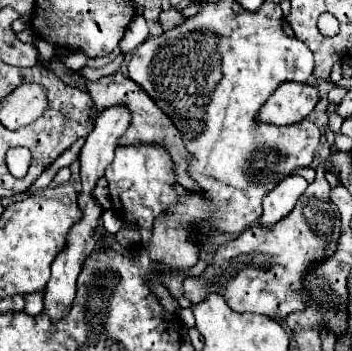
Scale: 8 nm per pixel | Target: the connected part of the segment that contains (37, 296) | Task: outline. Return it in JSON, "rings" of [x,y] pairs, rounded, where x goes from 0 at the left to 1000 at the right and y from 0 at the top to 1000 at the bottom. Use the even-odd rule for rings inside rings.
{"rings":[[[122,829],[111,835],[88,835],[88,840],[71,840],[71,858],[77,858],[77,875],[71,886],[82,897],[111,897],[122,886]]]}

